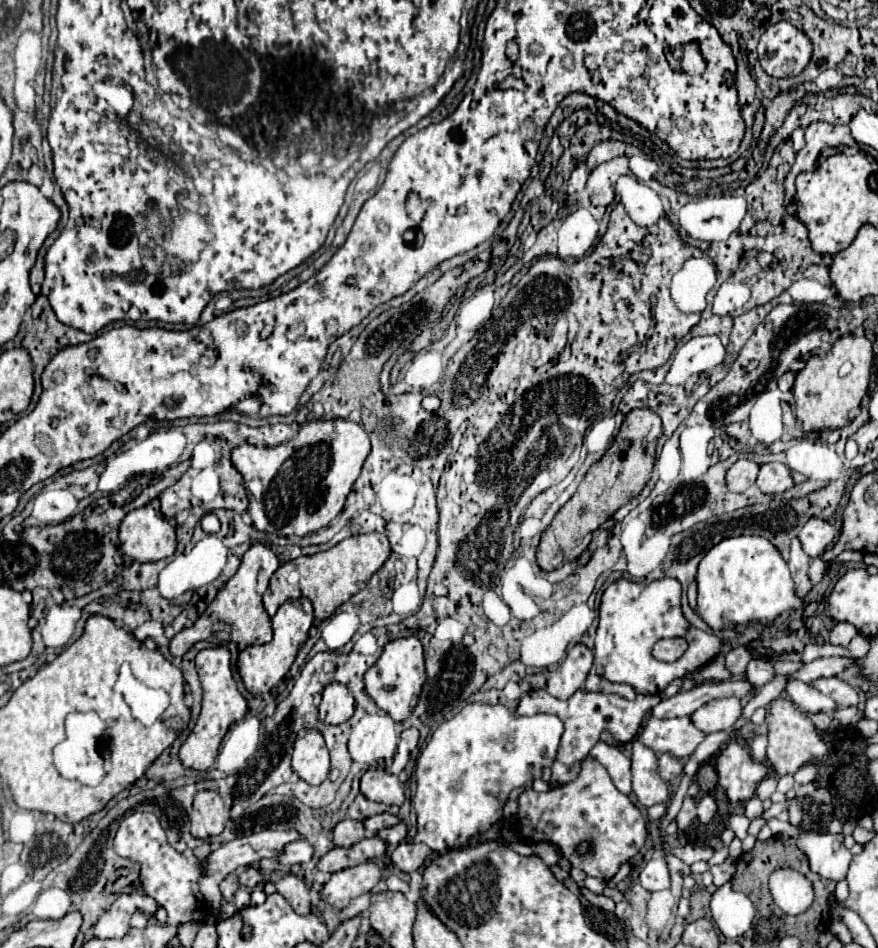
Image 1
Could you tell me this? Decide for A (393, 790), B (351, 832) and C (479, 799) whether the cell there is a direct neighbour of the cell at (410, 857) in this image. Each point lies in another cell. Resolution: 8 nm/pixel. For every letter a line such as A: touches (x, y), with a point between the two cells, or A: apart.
A: apart
B: apart
C: touches (423, 844)

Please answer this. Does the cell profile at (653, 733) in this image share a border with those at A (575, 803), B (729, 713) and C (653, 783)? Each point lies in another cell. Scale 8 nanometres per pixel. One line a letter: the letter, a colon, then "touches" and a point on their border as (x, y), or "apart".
A: apart
B: touches (696, 726)
C: touches (647, 746)

